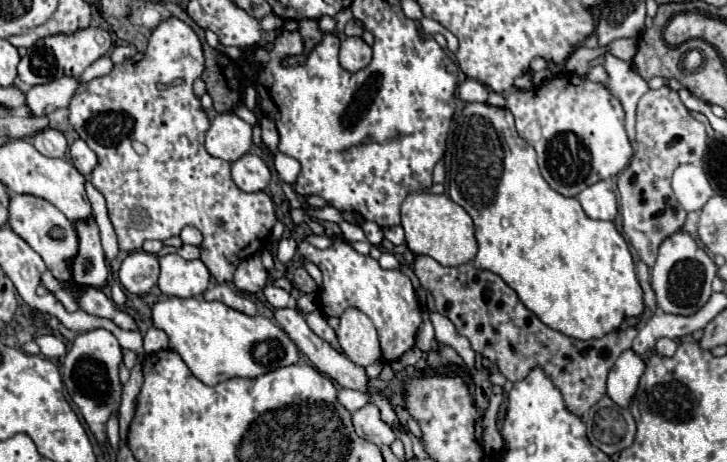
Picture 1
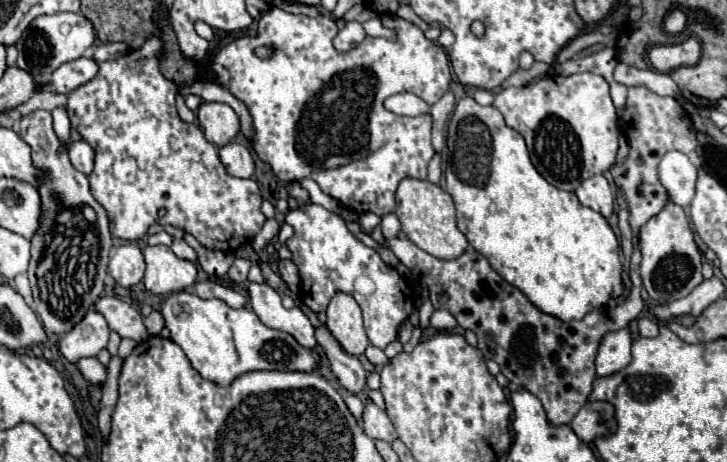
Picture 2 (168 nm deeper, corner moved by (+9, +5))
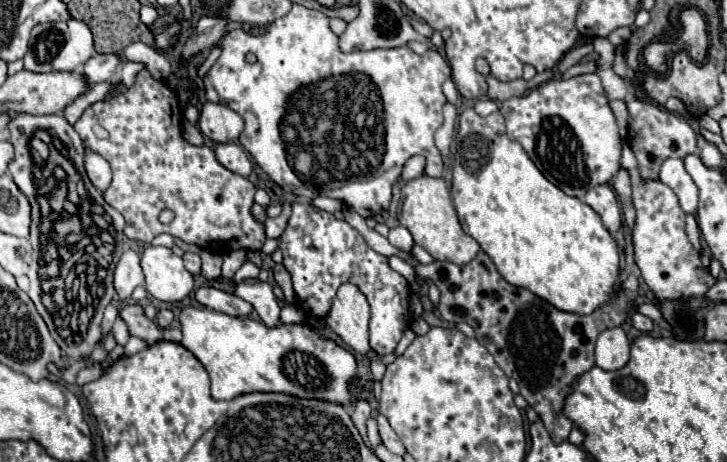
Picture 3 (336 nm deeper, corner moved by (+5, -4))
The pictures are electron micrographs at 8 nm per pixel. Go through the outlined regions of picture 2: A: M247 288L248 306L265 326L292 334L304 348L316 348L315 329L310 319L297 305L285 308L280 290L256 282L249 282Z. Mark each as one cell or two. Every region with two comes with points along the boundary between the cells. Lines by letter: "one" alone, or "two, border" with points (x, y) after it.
A: one

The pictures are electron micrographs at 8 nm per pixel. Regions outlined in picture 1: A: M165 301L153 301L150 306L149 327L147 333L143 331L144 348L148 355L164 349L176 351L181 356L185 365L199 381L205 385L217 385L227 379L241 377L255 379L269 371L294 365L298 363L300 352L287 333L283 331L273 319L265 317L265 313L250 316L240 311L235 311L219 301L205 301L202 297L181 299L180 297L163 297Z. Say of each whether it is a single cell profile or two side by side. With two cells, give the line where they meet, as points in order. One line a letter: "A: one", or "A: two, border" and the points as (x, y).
A: two, border (150, 325), (160, 329), (166, 335), (169, 347)

